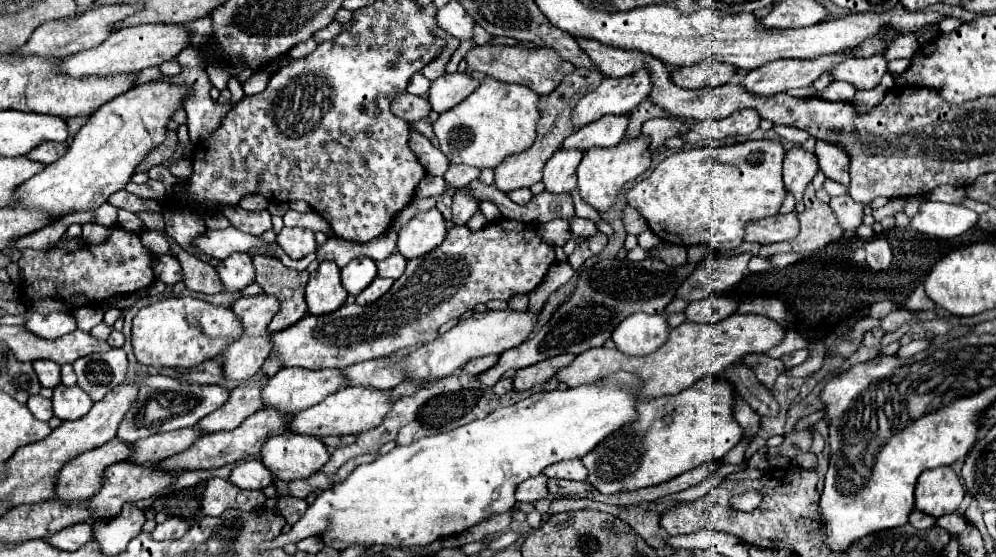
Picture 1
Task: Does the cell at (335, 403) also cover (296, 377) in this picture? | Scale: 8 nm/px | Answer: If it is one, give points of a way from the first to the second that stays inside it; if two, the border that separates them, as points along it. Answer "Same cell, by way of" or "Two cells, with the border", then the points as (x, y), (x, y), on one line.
Two cells, with the border (293, 415), (306, 410), (310, 406), (319, 404), (326, 396), (337, 392), (340, 388), (347, 385)

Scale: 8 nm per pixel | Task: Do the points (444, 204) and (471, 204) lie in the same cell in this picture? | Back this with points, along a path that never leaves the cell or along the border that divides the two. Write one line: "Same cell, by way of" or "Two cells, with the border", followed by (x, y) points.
Two cells, with the border (450, 225), (451, 221), (453, 221), (453, 195)

